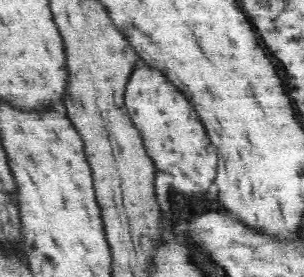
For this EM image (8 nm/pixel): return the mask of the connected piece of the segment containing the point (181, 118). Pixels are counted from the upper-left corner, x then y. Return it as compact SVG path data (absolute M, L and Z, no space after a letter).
M138 67L126 91L126 107L142 133L144 147L158 171L172 177L172 189L184 197L202 197L216 179L218 155L190 101L158 69Z

